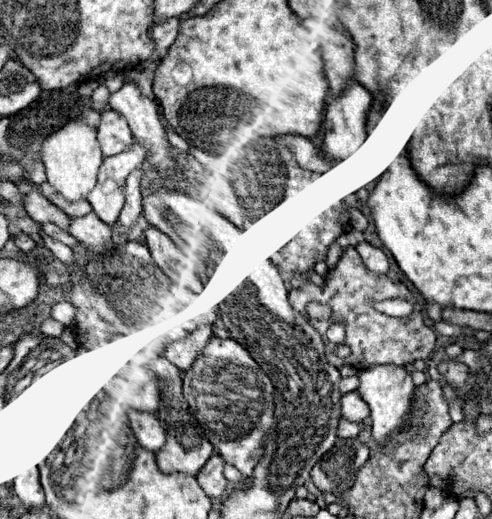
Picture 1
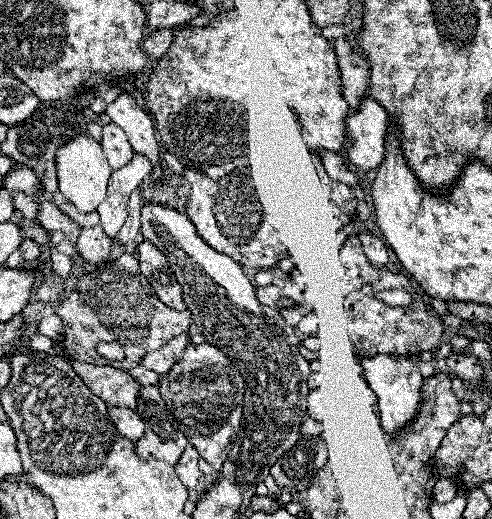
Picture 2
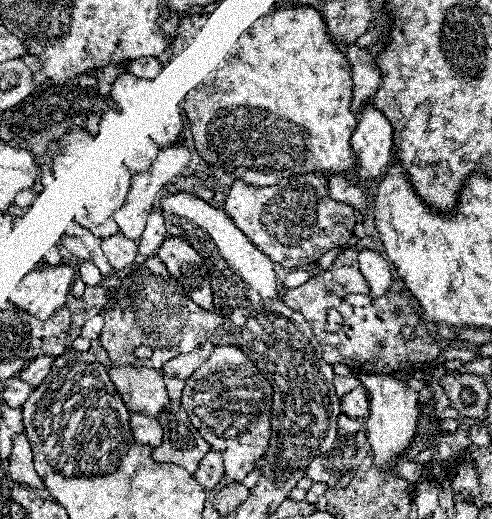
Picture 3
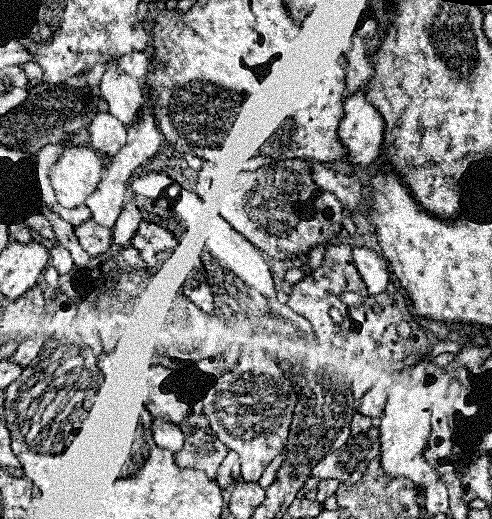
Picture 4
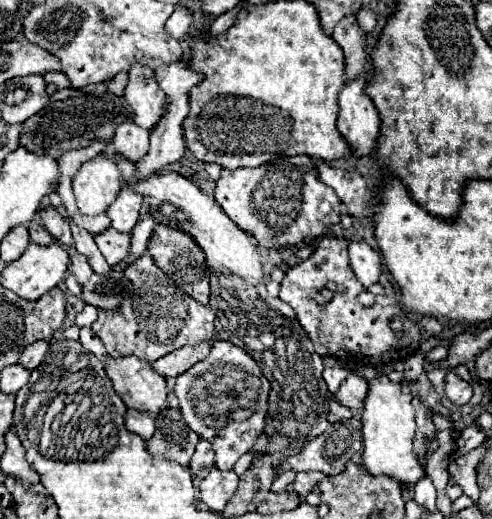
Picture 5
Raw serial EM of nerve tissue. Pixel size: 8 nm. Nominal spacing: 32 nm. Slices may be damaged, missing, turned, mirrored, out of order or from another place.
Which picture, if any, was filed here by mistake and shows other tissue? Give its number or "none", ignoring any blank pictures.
none

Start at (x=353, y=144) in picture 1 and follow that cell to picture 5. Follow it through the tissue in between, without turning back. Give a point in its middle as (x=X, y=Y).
(x=358, y=121)

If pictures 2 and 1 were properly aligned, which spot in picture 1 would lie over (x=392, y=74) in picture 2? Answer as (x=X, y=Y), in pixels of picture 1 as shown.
(x=376, y=57)

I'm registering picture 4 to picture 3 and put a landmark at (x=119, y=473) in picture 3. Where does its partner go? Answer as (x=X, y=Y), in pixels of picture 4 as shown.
(x=141, y=479)

